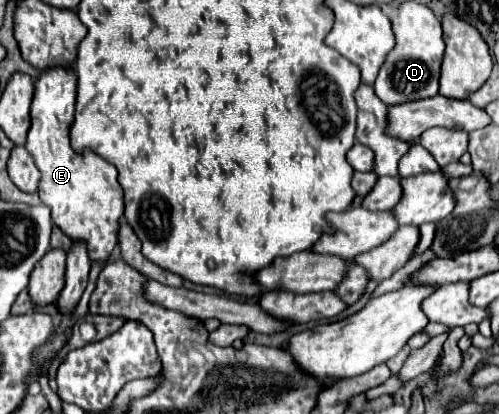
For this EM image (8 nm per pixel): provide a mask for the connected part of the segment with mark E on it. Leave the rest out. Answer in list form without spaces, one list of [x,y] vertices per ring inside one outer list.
[[[51,66],[39,74],[35,80],[35,96],[31,104],[31,130],[27,132],[25,148],[33,156],[35,166],[41,172],[39,182],[39,198],[45,206],[51,208],[53,222],[71,238],[85,240],[91,260],[107,260],[117,246],[117,230],[119,218],[123,216],[123,188],[117,180],[117,168],[103,160],[93,150],[75,152],[69,144],[69,124],[73,122],[75,112],[75,94],[77,94],[77,78],[71,66]]]

